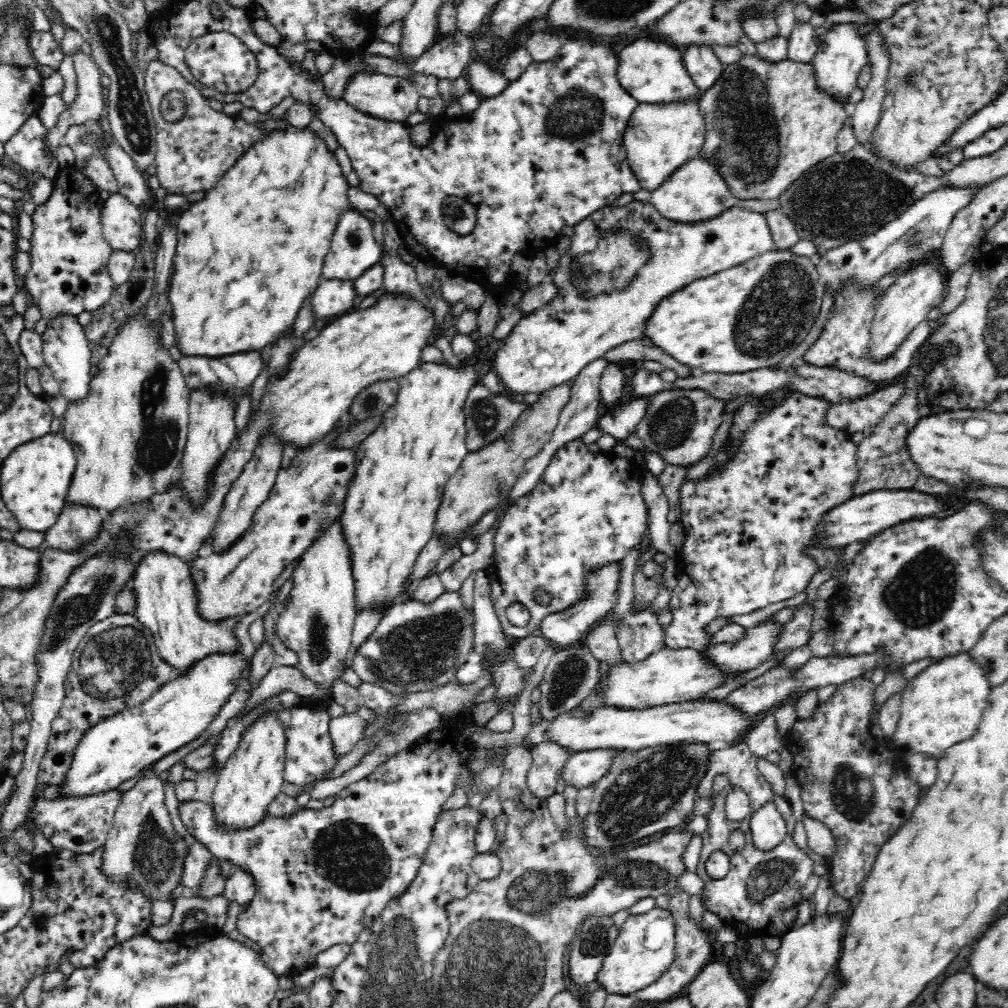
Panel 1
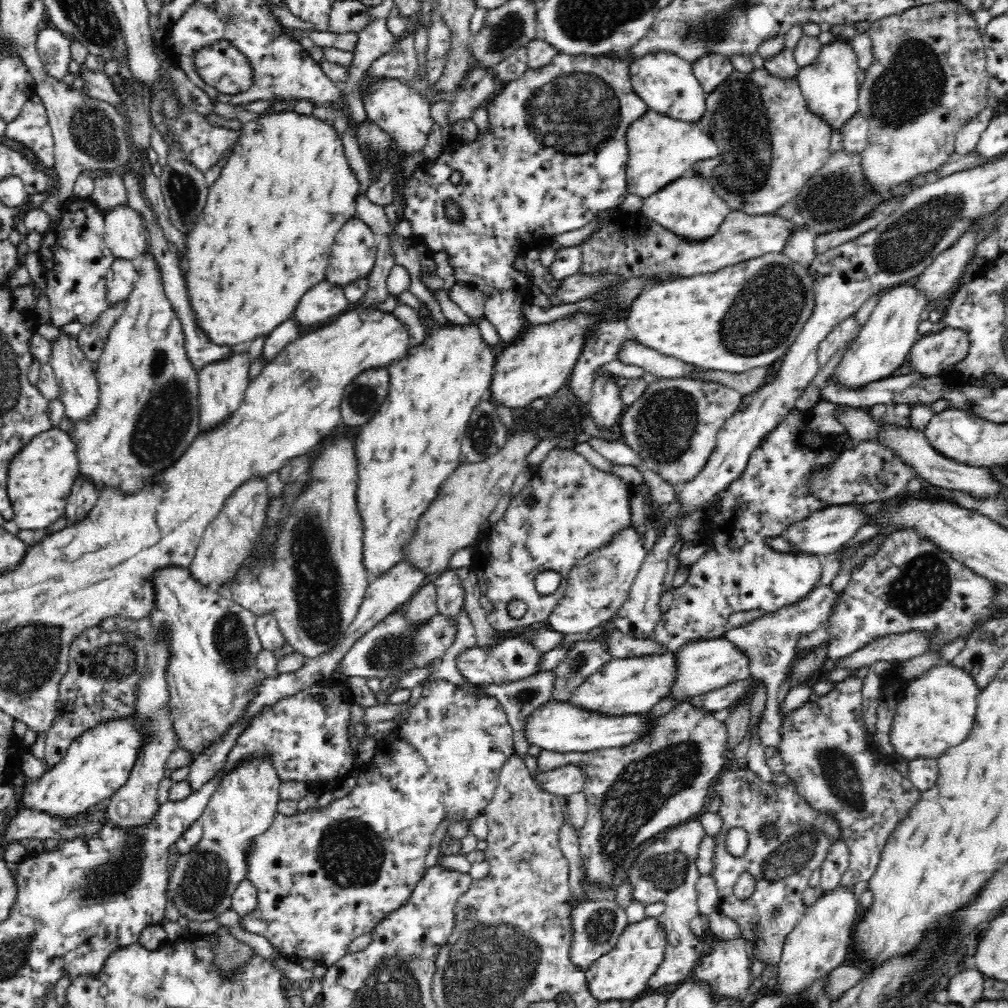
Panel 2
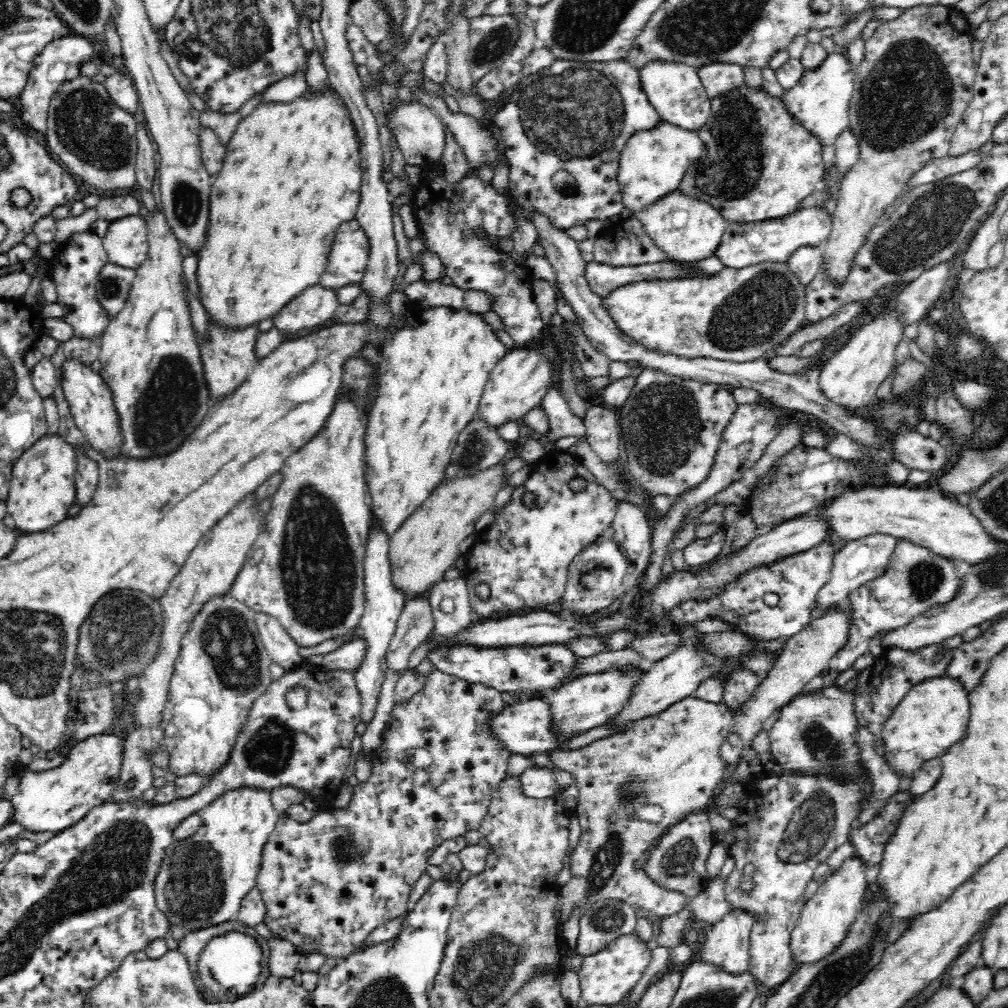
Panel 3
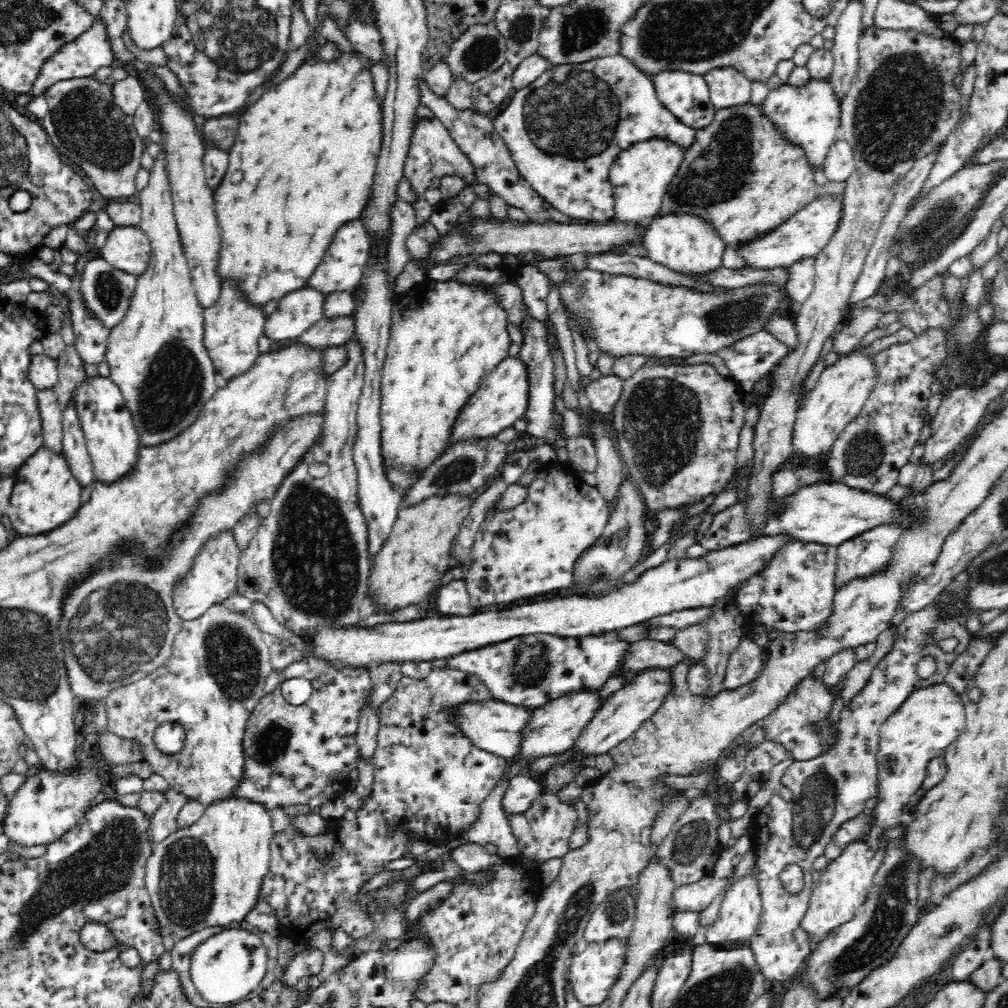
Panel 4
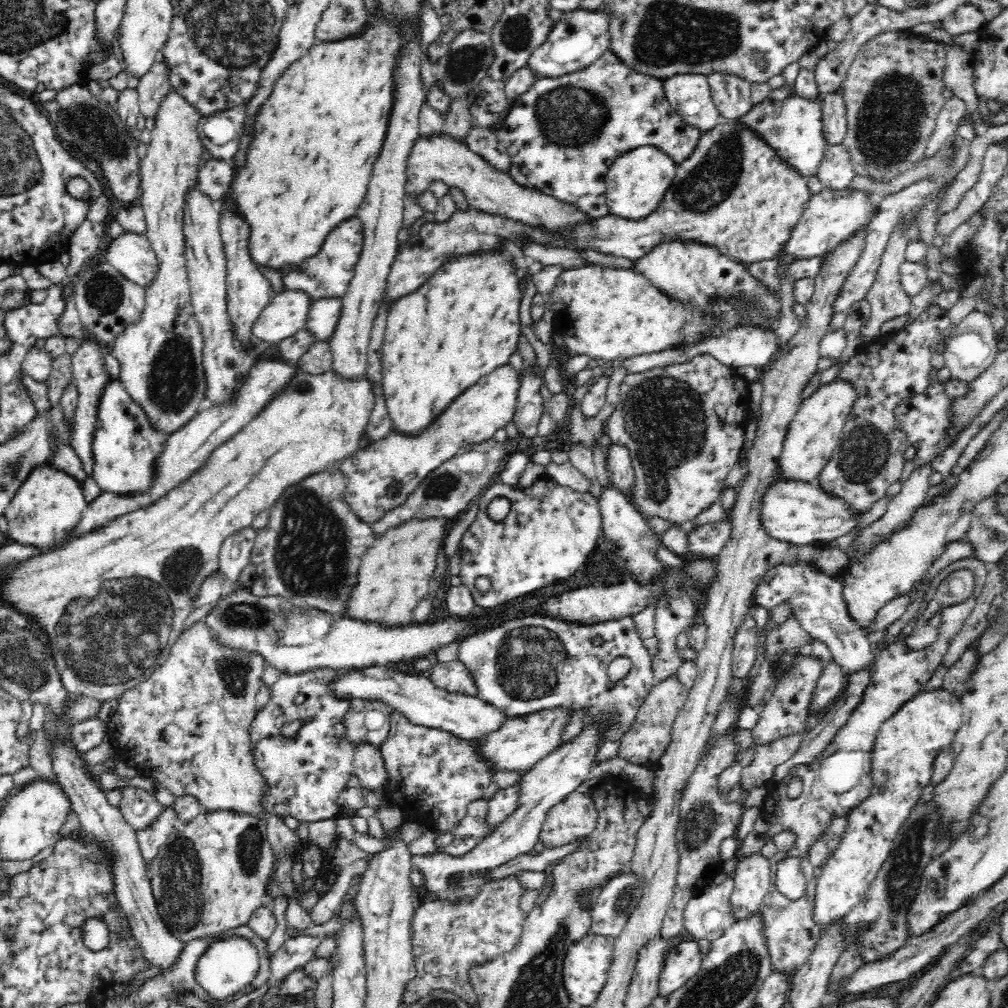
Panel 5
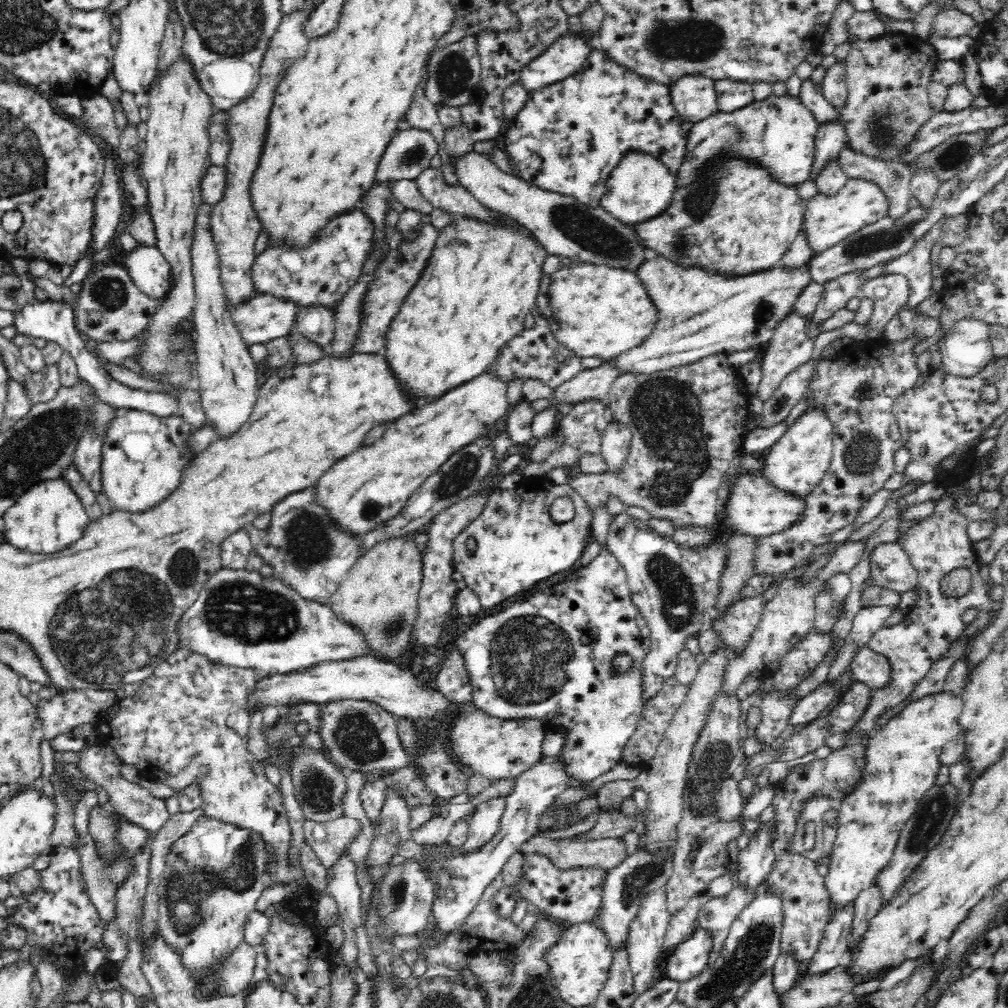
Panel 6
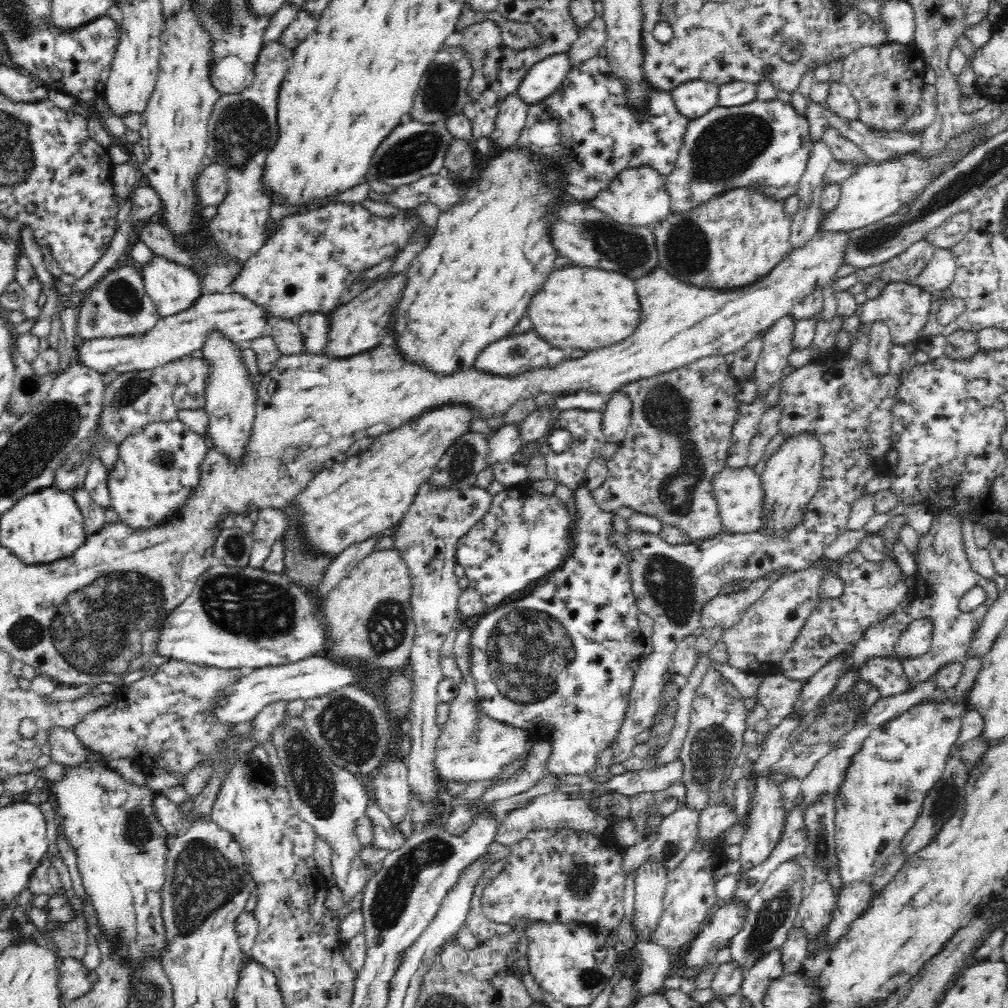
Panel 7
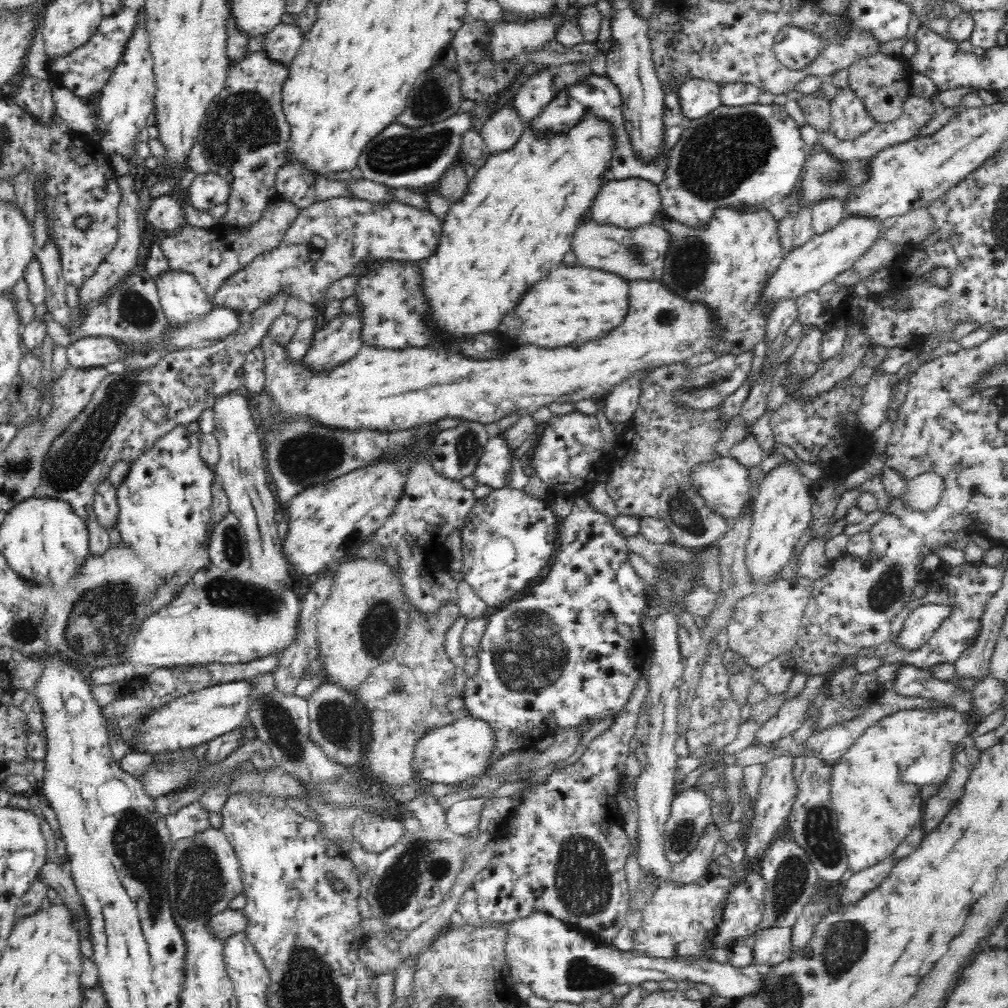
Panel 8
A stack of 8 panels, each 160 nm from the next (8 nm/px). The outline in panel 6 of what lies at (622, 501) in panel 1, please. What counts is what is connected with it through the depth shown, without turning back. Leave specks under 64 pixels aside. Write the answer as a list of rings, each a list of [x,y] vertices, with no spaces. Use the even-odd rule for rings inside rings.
[[[522,475],[514,489],[492,492],[484,512],[455,538],[454,568],[462,574],[467,587],[478,595],[481,605],[492,608],[572,568],[585,550],[591,520],[584,499],[568,482],[556,485],[542,476]],[[564,496],[574,504],[575,515],[569,521],[556,523],[548,510],[556,498]],[[470,536],[476,542],[474,552],[468,550]]]

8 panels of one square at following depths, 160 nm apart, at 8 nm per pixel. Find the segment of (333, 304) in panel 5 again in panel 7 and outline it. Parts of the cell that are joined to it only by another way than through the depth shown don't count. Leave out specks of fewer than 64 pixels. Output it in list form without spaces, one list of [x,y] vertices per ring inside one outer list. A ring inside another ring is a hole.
[[[304,313],[296,319],[299,326],[304,353],[308,355],[321,355],[326,342],[328,342],[329,314]]]

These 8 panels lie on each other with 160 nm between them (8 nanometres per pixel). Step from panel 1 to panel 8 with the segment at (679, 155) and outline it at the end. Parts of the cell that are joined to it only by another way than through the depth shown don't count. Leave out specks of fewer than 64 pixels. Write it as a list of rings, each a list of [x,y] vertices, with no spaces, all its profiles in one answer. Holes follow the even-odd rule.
[[[641,178],[608,180],[603,184],[599,196],[590,212],[592,221],[598,225],[613,225],[622,229],[639,228],[657,222],[662,216],[662,201],[657,185]]]

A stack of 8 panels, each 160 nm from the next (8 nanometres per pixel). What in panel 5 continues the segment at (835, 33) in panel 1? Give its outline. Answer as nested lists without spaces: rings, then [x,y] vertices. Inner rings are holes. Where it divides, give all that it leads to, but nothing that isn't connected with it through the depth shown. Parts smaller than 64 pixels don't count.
[[[785,84],[772,90],[763,101],[753,105],[747,113],[737,116],[732,121],[759,134],[761,142],[765,142],[785,166],[793,168],[800,176],[807,178],[817,173],[828,147],[821,133],[820,100],[812,102],[800,98],[795,94],[794,87]]]

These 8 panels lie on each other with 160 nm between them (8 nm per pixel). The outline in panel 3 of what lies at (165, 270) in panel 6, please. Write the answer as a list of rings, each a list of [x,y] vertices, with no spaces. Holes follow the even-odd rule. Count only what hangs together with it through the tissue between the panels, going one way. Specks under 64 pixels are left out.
[[[128,216],[109,223],[102,238],[109,263],[135,272],[148,256],[147,237],[142,216]]]

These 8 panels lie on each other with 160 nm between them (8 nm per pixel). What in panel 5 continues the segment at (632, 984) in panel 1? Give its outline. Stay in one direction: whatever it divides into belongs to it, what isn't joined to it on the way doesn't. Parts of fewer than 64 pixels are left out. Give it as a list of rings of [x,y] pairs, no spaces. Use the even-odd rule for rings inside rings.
[[[590,932],[574,941],[563,958],[562,980],[569,999],[580,1006],[594,1004],[601,988],[606,984],[608,968],[612,962],[615,939]]]

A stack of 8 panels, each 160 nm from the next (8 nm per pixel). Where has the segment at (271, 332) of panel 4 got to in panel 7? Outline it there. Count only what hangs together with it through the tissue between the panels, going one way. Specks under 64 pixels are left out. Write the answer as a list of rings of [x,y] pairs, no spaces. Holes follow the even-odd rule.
[[[233,292],[203,293],[194,306],[180,314],[160,317],[152,330],[134,337],[96,338],[80,344],[75,362],[103,374],[156,368],[165,362],[202,350],[212,332],[219,332],[230,342],[245,345],[260,338],[272,319],[252,301]]]

